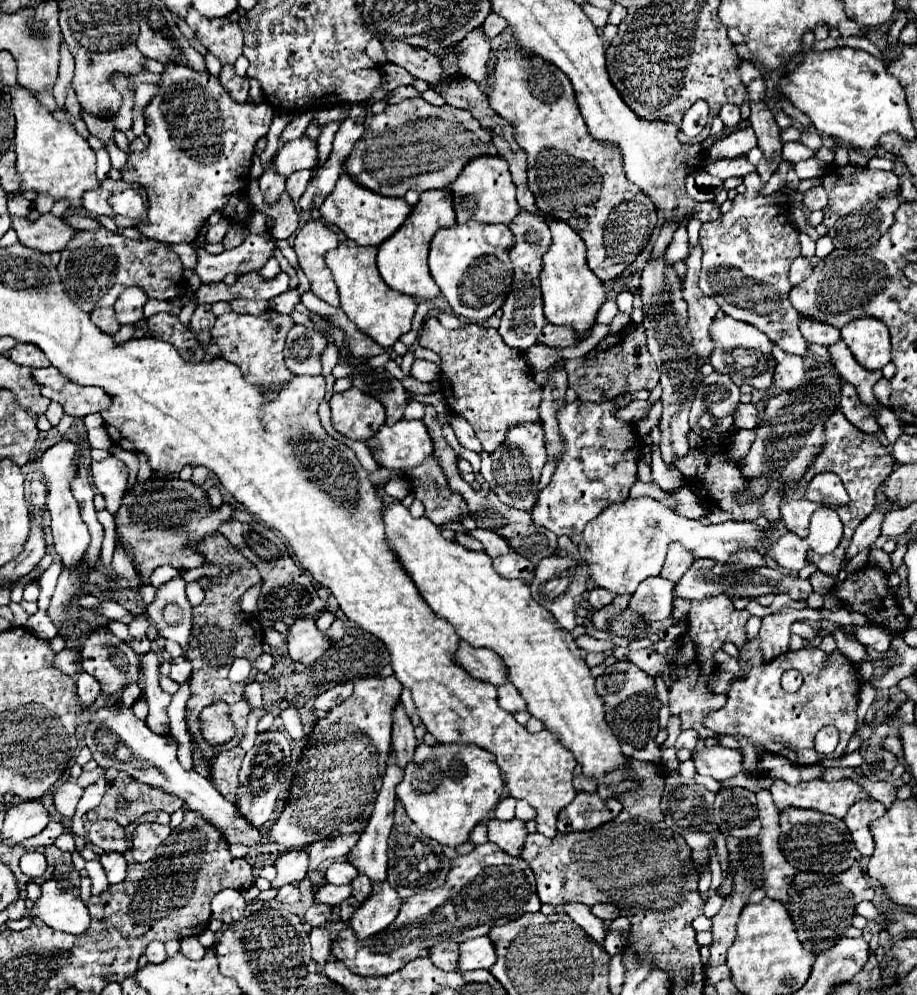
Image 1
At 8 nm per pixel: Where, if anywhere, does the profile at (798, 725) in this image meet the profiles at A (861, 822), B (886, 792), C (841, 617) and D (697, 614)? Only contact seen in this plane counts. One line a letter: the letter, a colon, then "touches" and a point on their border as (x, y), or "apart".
A: apart
B: apart
C: touches (775, 657)
D: touches (713, 710)

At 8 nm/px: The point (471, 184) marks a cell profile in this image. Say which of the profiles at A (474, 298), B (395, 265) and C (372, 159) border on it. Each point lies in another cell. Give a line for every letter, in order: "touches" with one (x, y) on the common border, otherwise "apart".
A: touches (482, 222)
B: touches (453, 204)
C: touches (464, 168)

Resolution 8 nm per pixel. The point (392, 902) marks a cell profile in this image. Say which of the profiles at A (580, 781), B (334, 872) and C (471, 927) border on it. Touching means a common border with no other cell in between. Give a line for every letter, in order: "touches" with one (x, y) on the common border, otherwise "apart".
A: apart
B: apart
C: touches (381, 930)

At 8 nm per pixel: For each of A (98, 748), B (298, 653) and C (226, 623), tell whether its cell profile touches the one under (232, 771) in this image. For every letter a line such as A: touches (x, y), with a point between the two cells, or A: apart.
A: touches (220, 791)
B: apart
C: touches (218, 752)

